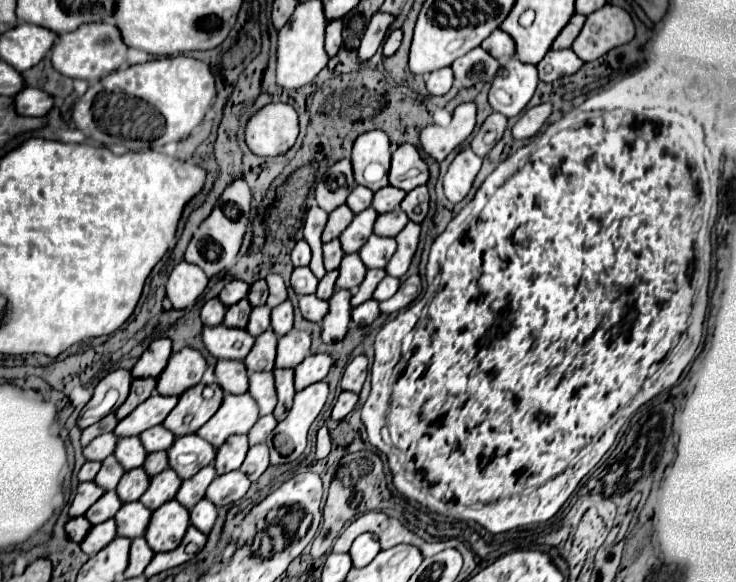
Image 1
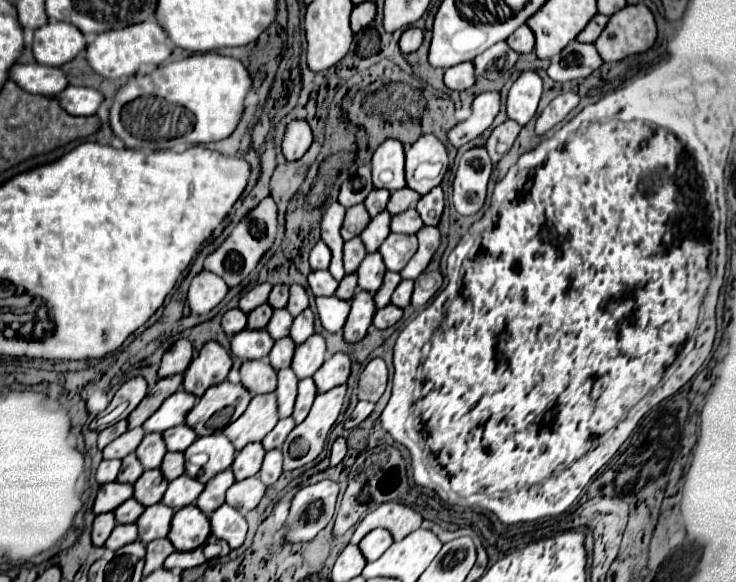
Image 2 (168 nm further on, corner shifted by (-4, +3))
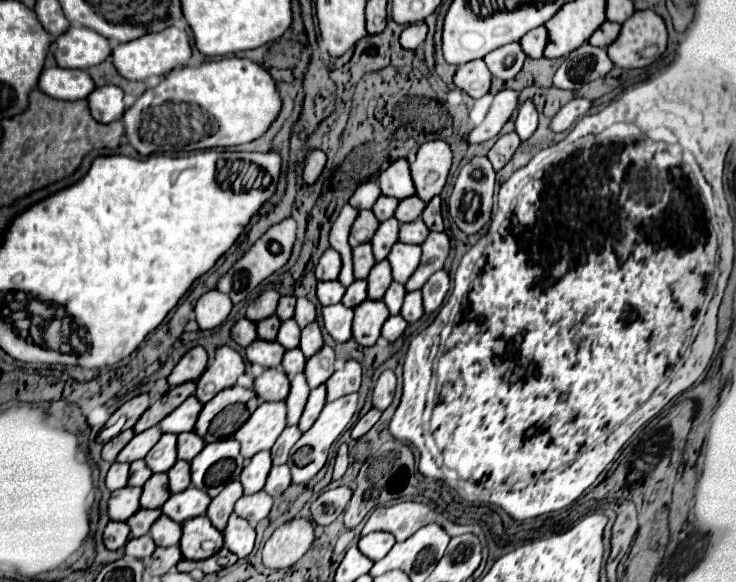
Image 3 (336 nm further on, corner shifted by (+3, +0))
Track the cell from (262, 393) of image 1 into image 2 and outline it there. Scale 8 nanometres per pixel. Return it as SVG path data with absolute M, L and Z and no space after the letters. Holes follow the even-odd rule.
M279 369L277 371L277 409L279 409L279 417L289 417L293 411L293 401L295 401L295 393L297 393L297 377L291 369Z

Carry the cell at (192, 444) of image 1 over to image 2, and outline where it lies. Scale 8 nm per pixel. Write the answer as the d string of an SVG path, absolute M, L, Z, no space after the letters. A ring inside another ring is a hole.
M213 433L207 437L199 437L183 451L183 455L185 475L193 477L195 481L207 483L215 473L227 469L233 463L235 449L221 433Z

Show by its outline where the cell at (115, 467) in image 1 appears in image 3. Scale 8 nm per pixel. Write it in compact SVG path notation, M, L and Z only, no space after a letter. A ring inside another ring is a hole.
M136 460L134 464L130 464L130 486L144 486L150 476L152 470L146 466L144 460Z

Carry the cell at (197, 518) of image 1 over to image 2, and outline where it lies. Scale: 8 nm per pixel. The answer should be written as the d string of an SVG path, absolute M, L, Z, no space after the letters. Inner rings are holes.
M223 503L221 507L217 507L209 515L209 523L211 523L211 533L215 537L227 541L231 549L235 549L243 543L245 533L247 533L247 521L231 505Z

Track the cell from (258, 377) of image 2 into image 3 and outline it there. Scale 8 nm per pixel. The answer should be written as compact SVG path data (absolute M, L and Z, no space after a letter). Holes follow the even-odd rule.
M270 368L256 378L254 392L258 392L260 400L280 402L290 394L290 380L282 368Z

